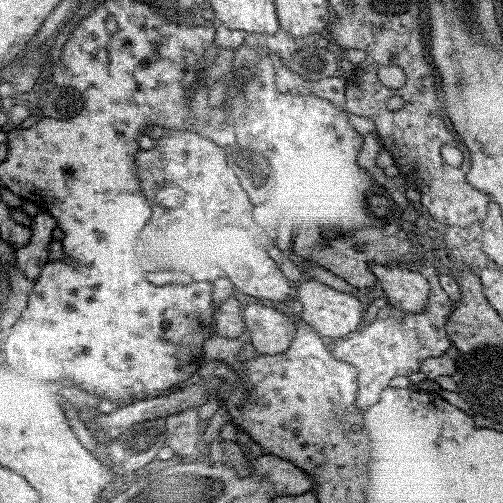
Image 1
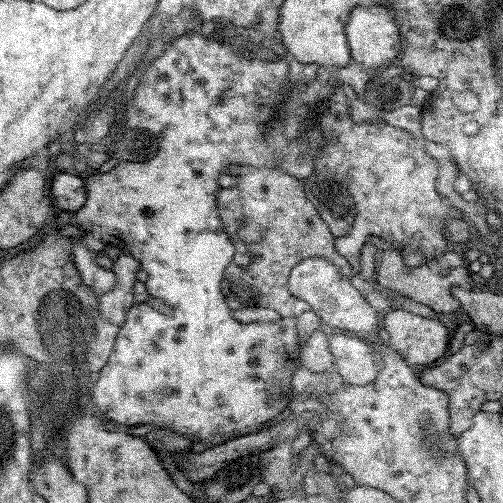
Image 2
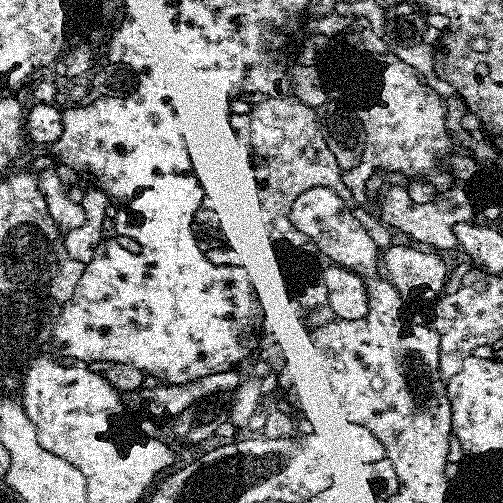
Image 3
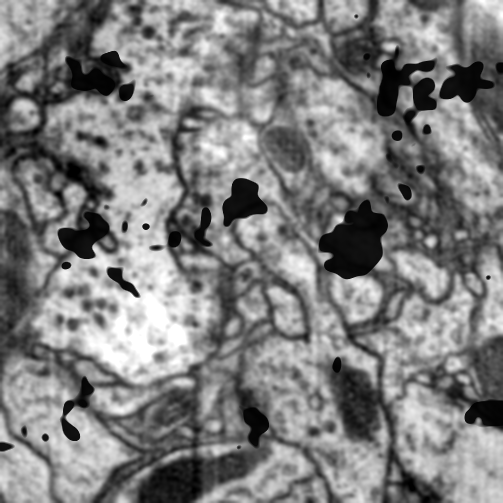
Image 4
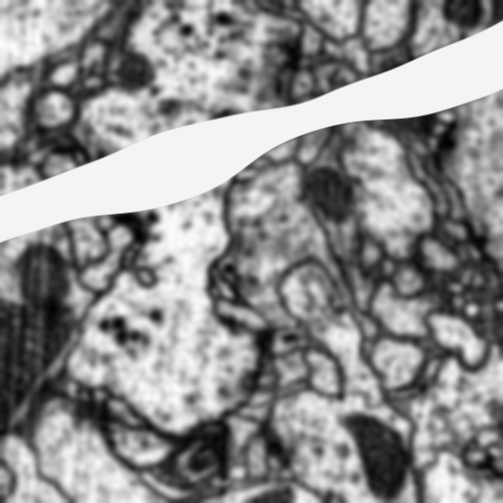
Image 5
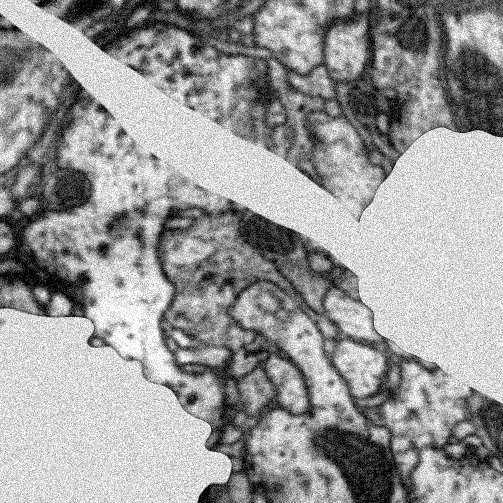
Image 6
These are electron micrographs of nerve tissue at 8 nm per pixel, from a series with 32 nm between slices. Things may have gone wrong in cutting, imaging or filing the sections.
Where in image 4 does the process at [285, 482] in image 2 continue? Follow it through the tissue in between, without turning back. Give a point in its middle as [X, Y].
[209, 393]

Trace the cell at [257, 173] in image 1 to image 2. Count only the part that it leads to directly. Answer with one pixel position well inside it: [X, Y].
[334, 202]

